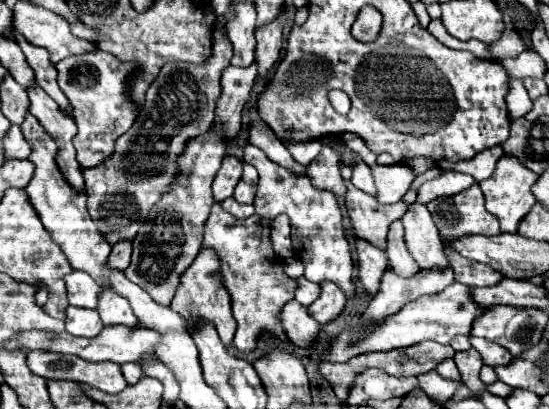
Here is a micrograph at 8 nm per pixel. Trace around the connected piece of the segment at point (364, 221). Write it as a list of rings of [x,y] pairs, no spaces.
[[[354,187],[348,189],[346,193],[346,209],[354,233],[362,239],[368,239],[370,243],[376,243],[376,247],[384,249],[384,239],[390,223],[400,219],[404,211],[410,209],[410,205],[404,201],[398,201],[394,205],[380,205],[372,195]]]

